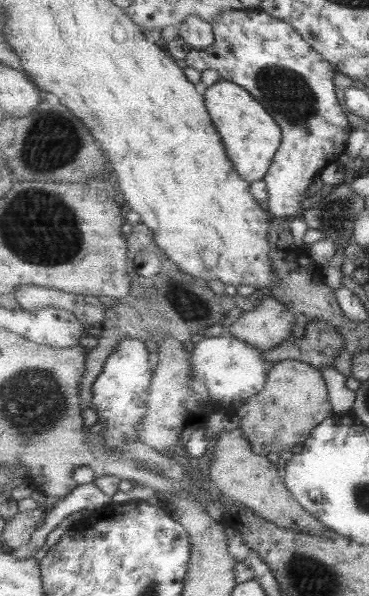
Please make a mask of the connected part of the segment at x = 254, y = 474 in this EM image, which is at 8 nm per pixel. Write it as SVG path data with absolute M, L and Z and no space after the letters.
M240 429L221 431L215 443L216 460L211 465L209 477L222 491L228 503L240 503L274 522L277 526L322 535L327 527L296 500L283 479L281 464L272 463L268 457L253 450L252 443Z

